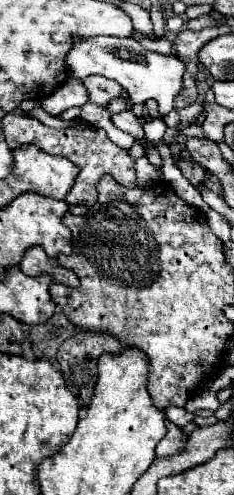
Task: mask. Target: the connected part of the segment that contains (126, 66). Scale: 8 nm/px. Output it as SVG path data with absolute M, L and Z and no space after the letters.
M95 36L95 38L75 38L67 54L67 68L73 78L87 78L93 74L115 80L129 92L133 104L157 100L159 114L167 114L173 108L173 100L181 90L185 64L175 58L175 54L157 54L145 50L135 38L115 38L115 36Z

